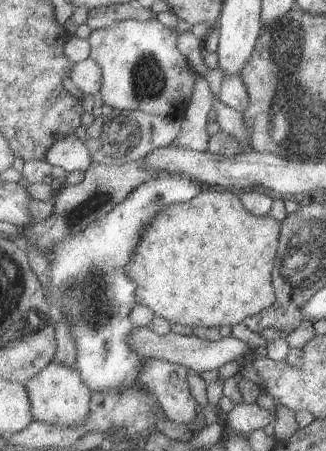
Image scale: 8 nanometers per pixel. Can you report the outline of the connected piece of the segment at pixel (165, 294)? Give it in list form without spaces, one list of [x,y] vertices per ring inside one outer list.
[[[207,190],[188,202],[164,206],[152,222],[146,222],[140,242],[124,266],[124,274],[136,282],[136,302],[152,310],[154,315],[172,323],[190,326],[234,326],[244,318],[272,306],[275,288],[272,269],[277,257],[281,222],[271,215],[256,216],[248,212],[238,196],[224,190]]]

